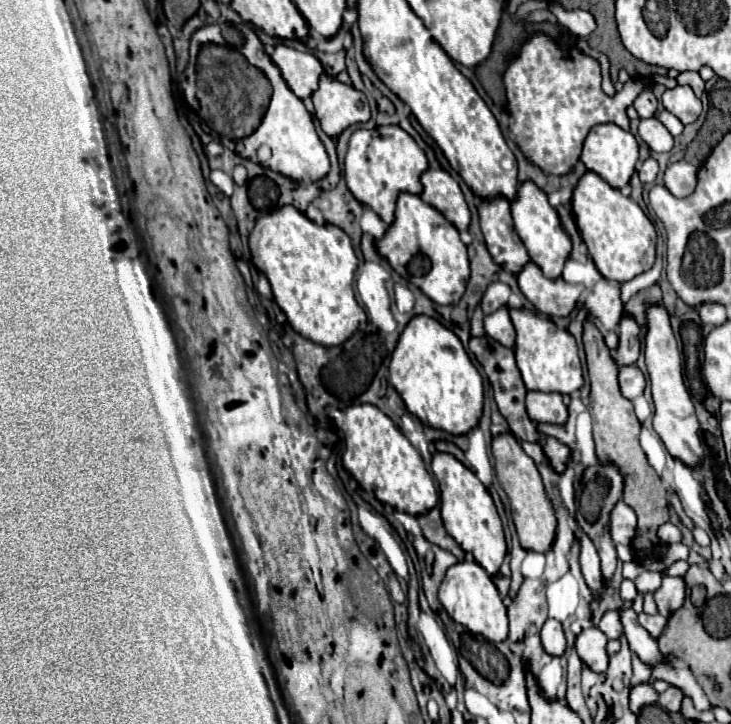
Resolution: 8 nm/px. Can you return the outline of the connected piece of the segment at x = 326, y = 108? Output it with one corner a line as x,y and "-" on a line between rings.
325,73
321,75
319,89
313,93
313,105
315,117
329,137
337,137
349,125
367,123
371,117
369,103
361,91

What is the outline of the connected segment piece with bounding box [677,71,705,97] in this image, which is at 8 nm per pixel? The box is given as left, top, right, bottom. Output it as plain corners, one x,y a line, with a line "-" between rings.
683,71
683,73
677,77
677,81
679,81
679,85
689,85
689,87
693,89
693,93
695,93
697,97
701,97
705,83
703,83
703,79
699,77
697,71

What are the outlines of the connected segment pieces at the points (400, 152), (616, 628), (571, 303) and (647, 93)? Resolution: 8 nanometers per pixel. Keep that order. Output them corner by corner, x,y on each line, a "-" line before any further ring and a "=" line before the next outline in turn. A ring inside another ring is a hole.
383,125
373,131
357,129
349,139
345,155
345,179
351,193
363,205
369,205
387,225
393,223
395,201
399,193
421,193
421,173
429,167
423,149
399,125
=
623,603
621,609
613,609
613,611
607,611
601,621
599,621
599,629
609,637
609,639
619,639
621,633
623,633
623,625
621,625
621,613
623,609
631,607
631,603
=
527,263
517,275
521,293
531,301
531,305
551,317
565,317
575,307
581,295
581,285
569,285
563,277
547,279
535,263
=
643,89
639,95
637,95
637,99
633,101
633,107
637,109
637,113
639,113
639,117
653,117
655,115
655,111
657,111
657,99
655,99
655,95
651,93
651,89

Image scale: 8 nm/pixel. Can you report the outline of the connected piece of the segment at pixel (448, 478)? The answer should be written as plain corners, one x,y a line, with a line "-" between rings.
435,453
431,459
431,471
439,483
441,493
441,517
447,533
461,545
463,551
473,553
475,561
489,573
497,575
499,567
505,559
507,545
503,535
503,525
499,519
499,513
495,509
495,503
485,489
485,485
477,479
477,475
467,469
459,459
455,459
451,453

